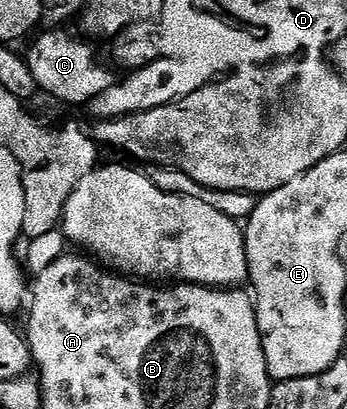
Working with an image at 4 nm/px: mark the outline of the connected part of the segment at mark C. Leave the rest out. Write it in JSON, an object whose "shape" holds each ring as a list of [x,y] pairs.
{"shape":[[[53,27],[50,33],[45,33],[27,54],[27,62],[35,82],[42,94],[51,93],[55,100],[65,99],[69,105],[88,106],[99,95],[110,89],[115,83],[115,77],[109,74],[109,69],[97,58],[97,53],[80,36],[72,32],[64,33],[64,28]]]}

